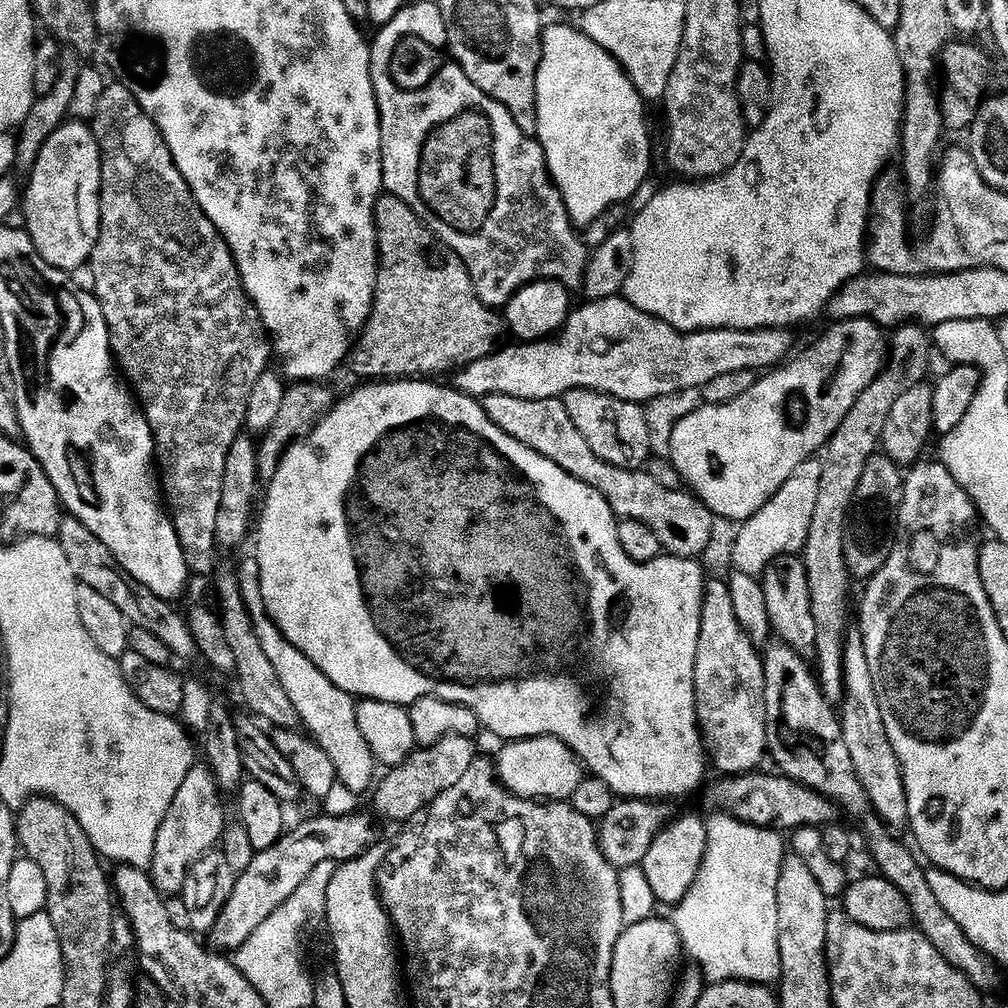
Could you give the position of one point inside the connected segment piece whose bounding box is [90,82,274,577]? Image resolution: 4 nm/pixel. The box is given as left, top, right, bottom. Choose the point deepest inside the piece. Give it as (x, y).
(187, 336)

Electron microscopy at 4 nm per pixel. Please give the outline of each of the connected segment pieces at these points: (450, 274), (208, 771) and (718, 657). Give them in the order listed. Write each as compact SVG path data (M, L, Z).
M391 194L381 195L380 200L376 204L376 237L378 238L378 250L380 251L380 269L378 270L378 278L376 279L376 297L372 303L372 313L370 318L364 323L364 330L360 333L351 353L350 365L352 364L352 372L356 376L361 376L364 382L387 382L389 380L398 380L401 378L440 378L443 372L449 374L455 373L457 370L465 368L467 364L478 362L478 358L486 358L491 352L497 351L500 340L500 328L502 332L502 320L500 320L493 309L487 308L476 297L474 290L474 282L470 278L467 266L462 262L462 258L458 258L458 254L453 252L451 248L445 248L443 244L437 240L433 232L431 232L424 221L420 219L418 214L414 214L414 210L410 210L410 206L406 206L406 202L399 200L397 196Z
M207 766L192 768L186 782L182 782L182 790L174 798L164 825L160 827L160 839L156 842L150 869L154 886L165 898L179 897L192 867L223 841L226 827L223 798L222 789L216 783L212 769Z
M723 579L707 581L704 589L704 610L702 612L702 630L700 631L700 641L698 642L698 658L696 659L696 669L694 670L694 682L696 683L696 718L700 722L700 734L704 741L707 759L716 768L721 768L721 773L728 776L738 776L741 774L752 774L763 760L766 760L768 752L768 731L766 730L766 702L764 701L764 661L757 645L750 642L750 638L738 626L738 617L734 614L734 601L730 599L730 590Z

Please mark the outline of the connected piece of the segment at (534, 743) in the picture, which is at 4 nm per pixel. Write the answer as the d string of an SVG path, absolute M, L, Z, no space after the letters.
M533 736L531 740L513 740L503 745L498 760L498 779L509 792L523 800L540 802L571 801L574 790L586 779L586 769L574 753L553 736Z

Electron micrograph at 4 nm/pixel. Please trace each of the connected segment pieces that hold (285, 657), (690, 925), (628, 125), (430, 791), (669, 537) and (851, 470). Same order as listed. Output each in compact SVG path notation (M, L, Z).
M248 558L238 564L238 575L248 613L255 618L256 633L262 650L266 652L266 658L270 658L270 666L274 666L274 670L278 672L278 678L294 710L300 715L301 725L310 733L311 739L315 740L322 750L326 750L326 754L330 754L330 762L334 762L336 779L339 782L334 786L334 790L330 790L330 794L326 794L322 802L323 811L328 814L355 813L356 796L352 792L364 792L368 787L371 789L372 775L375 774L376 768L378 769L366 738L362 738L362 730L358 730L357 701L348 693L338 690L338 686L334 686L334 682L330 682L330 678L326 678L326 674L322 674L322 670L314 666L314 662L310 662L310 658L306 658L302 650L298 650L289 642L278 630L276 623L265 614L260 589L260 567L255 558Z
M712 814L712 817L707 817L706 823L708 826L708 841L706 842L706 854L704 855L704 861L702 862L702 866L698 870L698 878L694 882L694 886L690 886L690 890L686 894L686 898L682 898L682 902L678 905L675 905L675 907L671 909L672 913L670 913L672 924L675 926L678 935L680 935L680 943L684 945L687 959L692 959L691 963L704 973L704 979L708 984L721 984L722 982L726 982L727 980L744 980L747 984L763 984L765 986L775 985L780 979L780 951L778 950L778 874L782 870L782 862L784 861L784 857L786 855L785 837L783 840L783 838L780 837L783 835L781 835L781 833L777 831L777 829L762 828L758 824L748 824L745 822L745 820L738 820L731 814Z
M548 24L544 29L542 46L542 58L538 66L538 86L536 93L538 94L538 126L536 127L535 139L540 141L540 149L544 151L544 157L548 163L548 173L552 176L556 188L562 194L564 205L568 211L568 215L572 217L577 225L588 224L591 220L599 221L604 211L610 209L615 204L629 203L629 199L644 184L644 179L648 176L648 171L652 168L652 140L648 137L648 120L644 117L644 107L646 101L640 92L634 86L634 82L630 82L630 78L624 73L624 68L615 58L606 50L602 50L602 46L598 46L598 42L591 40L586 33L581 32L579 27L568 24Z
M448 735L432 747L415 750L403 763L395 765L380 788L375 789L377 812L392 822L404 822L420 811L423 813L442 793L466 778L466 770L478 759L476 742L470 736Z
M506 394L485 396L482 400L484 412L518 442L530 446L538 454L550 458L566 474L586 482L610 506L610 510L620 520L642 522L642 526L656 535L661 549L670 556L685 558L703 557L703 552L712 544L712 535L716 532L716 516L709 505L699 496L693 496L688 490L666 490L651 477L647 470L619 468L594 454L582 434L578 434L578 426L570 422L570 414L566 414L563 399L527 400L526 398L510 398Z
M915 322L901 324L890 336L890 347L886 352L884 371L877 376L876 380L858 394L850 414L842 418L838 430L832 435L822 452L824 473L822 482L818 486L818 506L814 508L814 518L810 524L810 534L802 553L802 559L806 566L806 578L810 582L810 602L814 610L814 626L818 626L818 638L814 649L815 663L818 665L818 679L820 689L824 697L833 706L839 705L844 699L844 638L848 635L850 621L848 621L848 584L850 577L846 566L846 554L844 553L844 535L848 525L848 512L852 508L852 499L858 490L858 482L862 482L862 470L866 470L866 462L877 455L881 447L884 431L886 430L886 418L890 418L890 410L898 403L898 398L906 394L906 390L914 390L914 386L925 383L928 377L928 363L934 356L934 340L927 327Z

